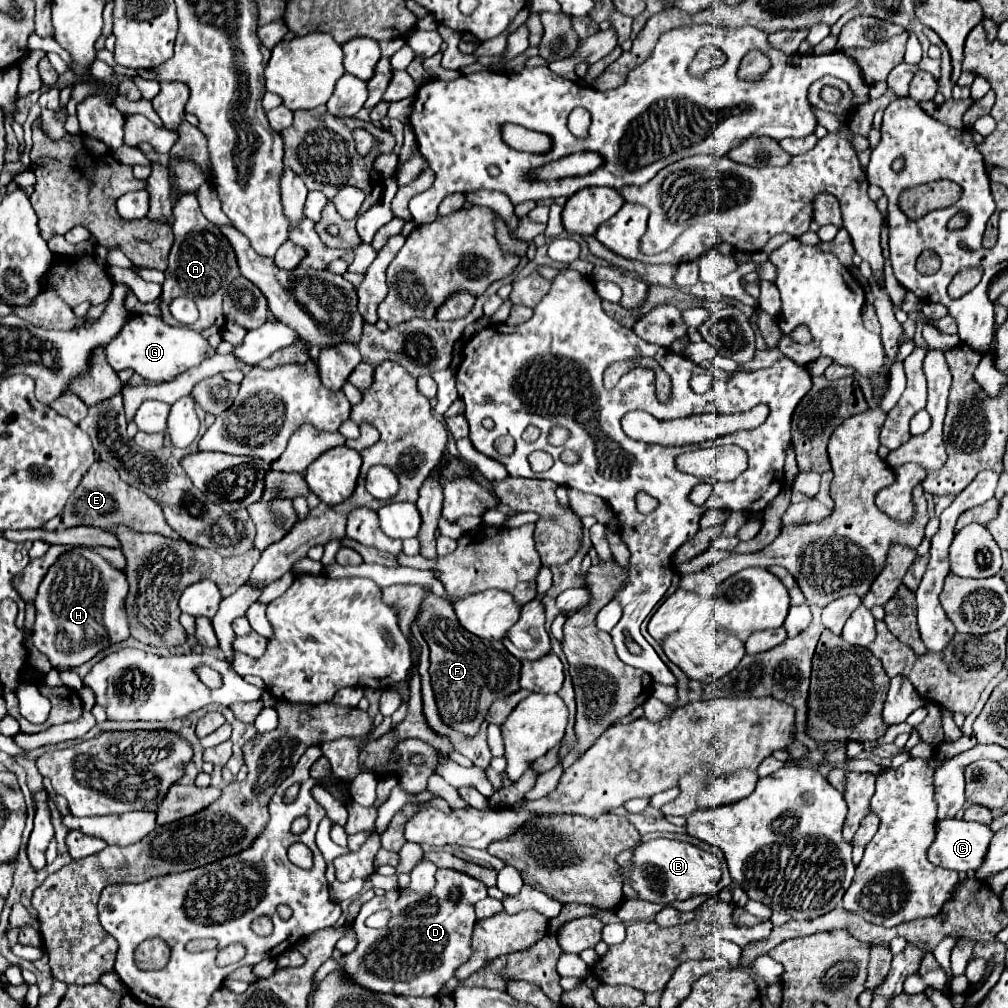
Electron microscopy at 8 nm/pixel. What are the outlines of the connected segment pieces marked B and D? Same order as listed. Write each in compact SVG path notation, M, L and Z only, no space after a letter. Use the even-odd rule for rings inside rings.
M655 838L641 842L633 854L631 882L639 898L655 904L669 904L673 900L687 900L691 896L715 896L717 882L721 880L721 864L711 854L689 842Z
M439 868L435 874L435 888L429 894L417 894L409 888L405 890L391 890L385 892L381 898L375 896L369 902L365 902L353 922L353 928L357 932L359 944L357 950L339 960L339 966L345 970L345 974L361 984L367 990L373 992L391 992L391 994L411 994L411 996L437 996L441 986L453 978L453 972L459 964L467 962L471 956L471 934L475 924L475 902L487 896L487 886L463 872ZM387 908L393 912L393 918L387 928L383 930L371 930L365 926L365 918L373 912Z

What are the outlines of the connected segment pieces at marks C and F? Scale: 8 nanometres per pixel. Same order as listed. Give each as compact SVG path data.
M945 818L937 820L937 834L933 844L927 850L929 862L941 868L949 868L955 872L967 872L967 870L977 870L987 854L989 842L993 838L993 830L989 826L979 824L979 822L965 822L959 818Z
M427 594L423 612L415 624L421 628L423 638L431 648L429 674L441 720L465 736L477 736L489 706L497 698L505 698L519 690L521 662L513 658L513 654L509 654L501 642L487 644L461 628L453 606L435 594Z

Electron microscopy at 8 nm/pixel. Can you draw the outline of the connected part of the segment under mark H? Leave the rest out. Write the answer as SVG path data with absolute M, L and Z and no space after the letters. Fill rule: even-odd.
M71 548L47 570L35 598L35 624L33 624L33 644L39 652L43 652L55 668L81 666L91 660L101 650L111 644L123 642L131 636L129 620L125 614L125 598L129 592L129 584L123 570L117 570L111 562L105 562L91 548Z

